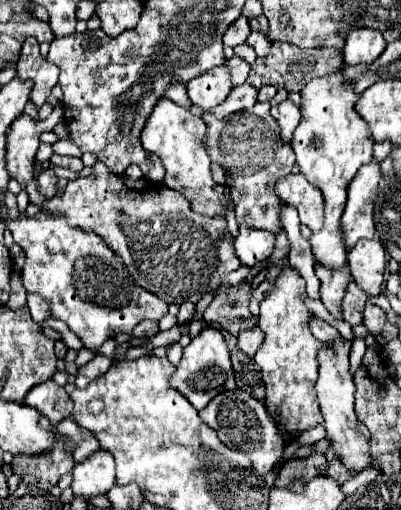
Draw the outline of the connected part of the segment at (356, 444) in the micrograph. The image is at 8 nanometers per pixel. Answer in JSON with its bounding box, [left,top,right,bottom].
[316,340,370,470]

